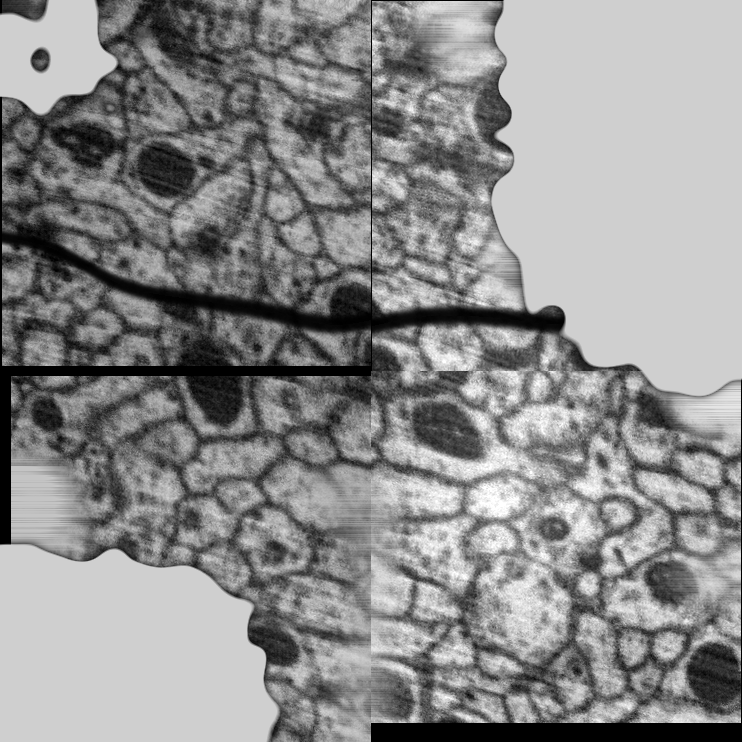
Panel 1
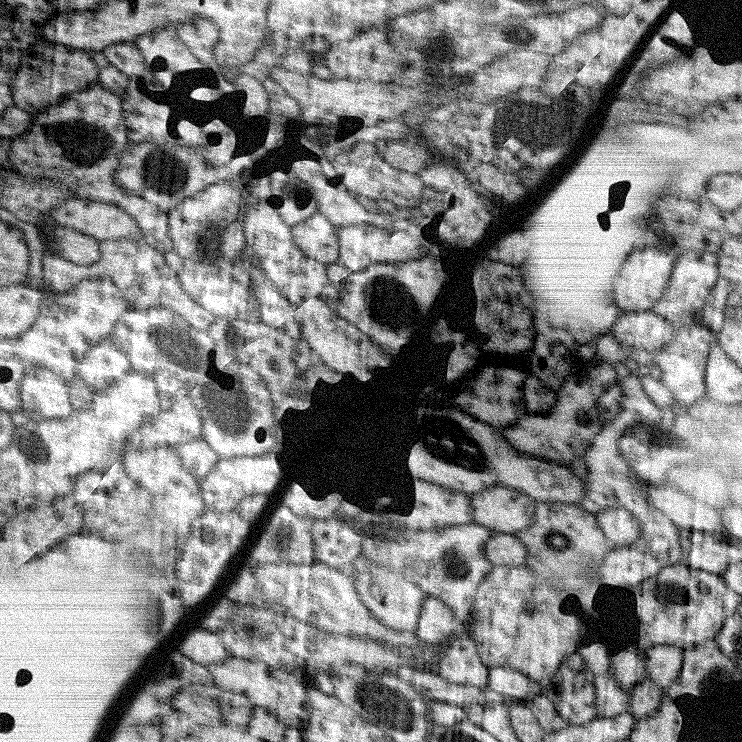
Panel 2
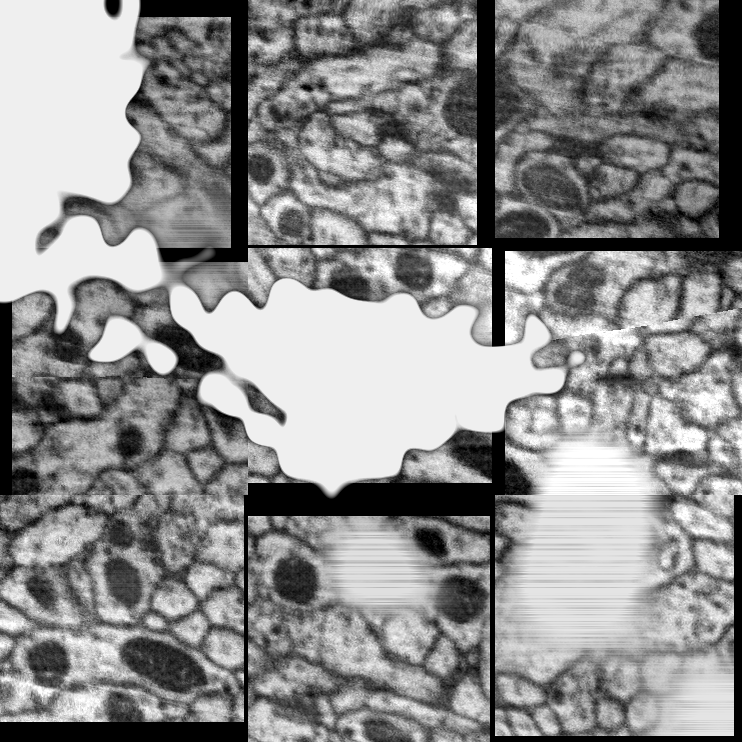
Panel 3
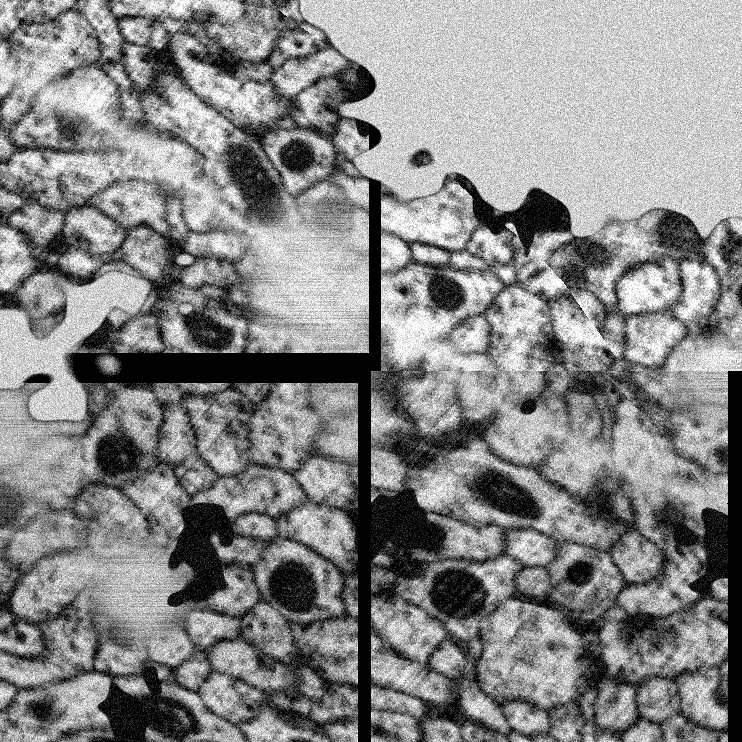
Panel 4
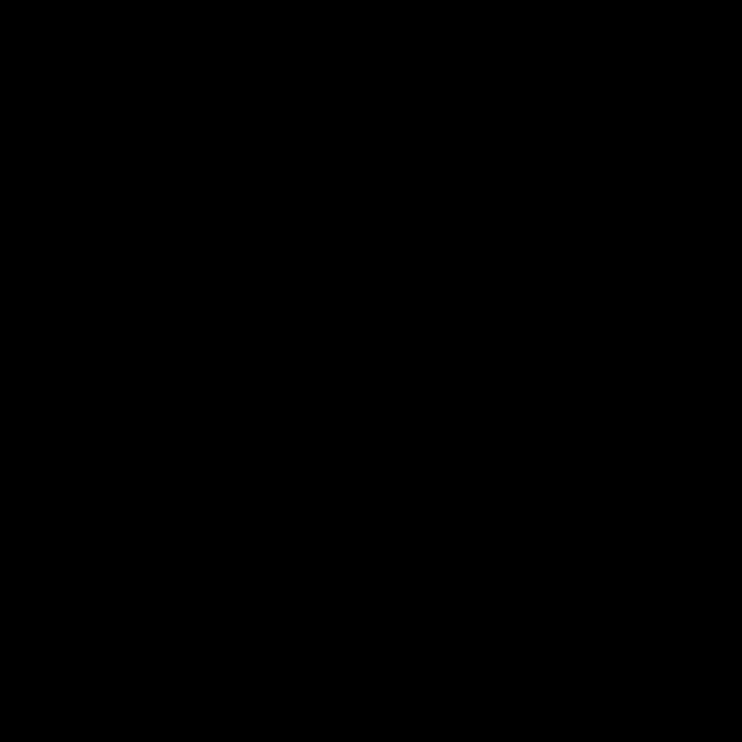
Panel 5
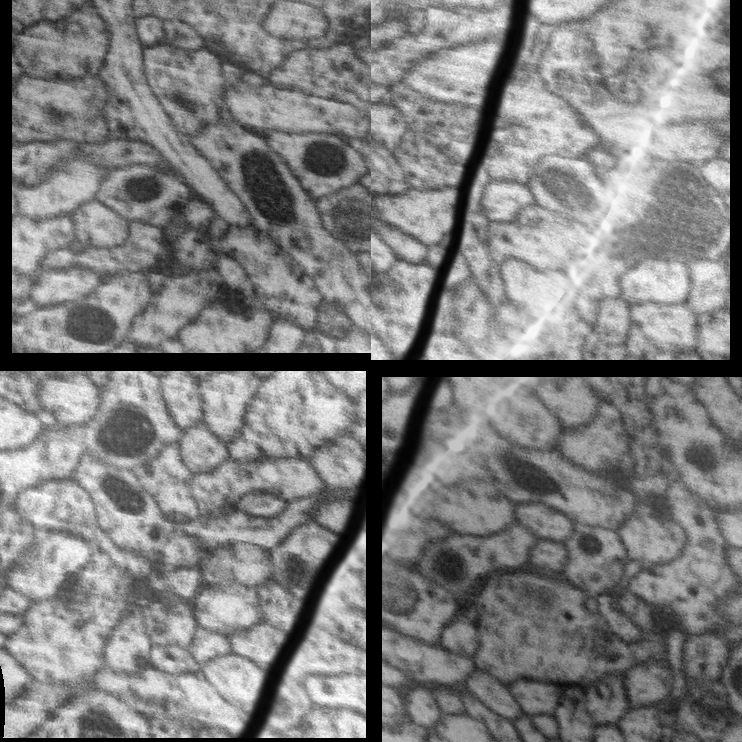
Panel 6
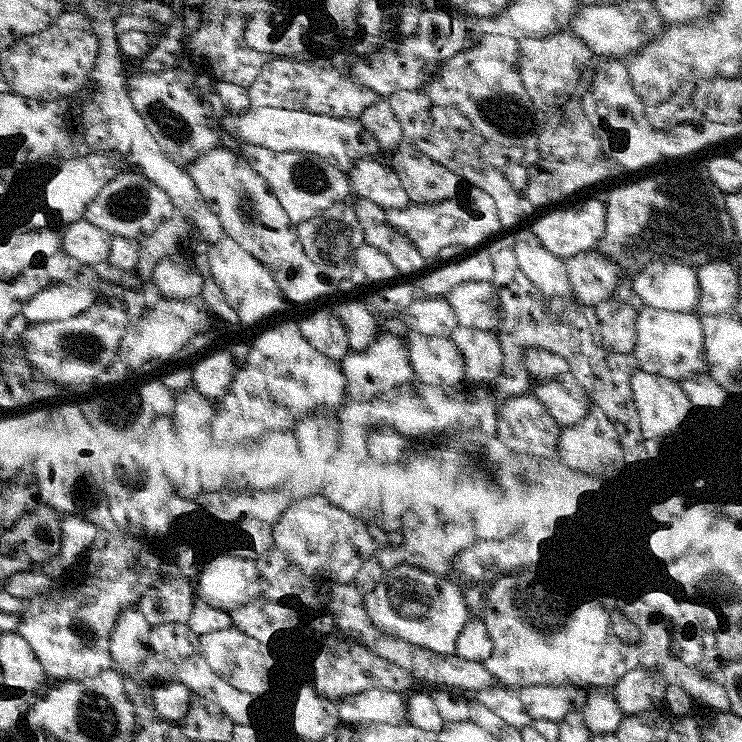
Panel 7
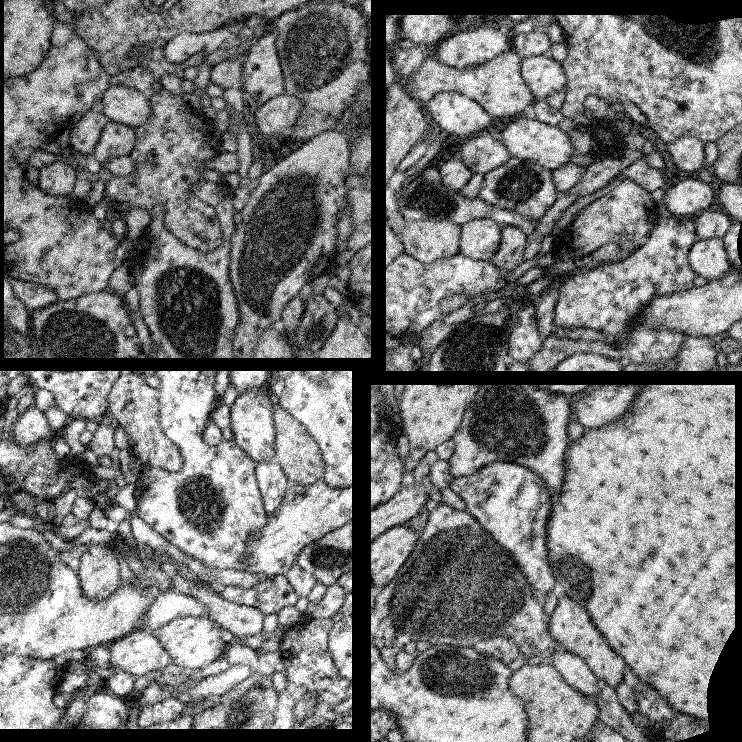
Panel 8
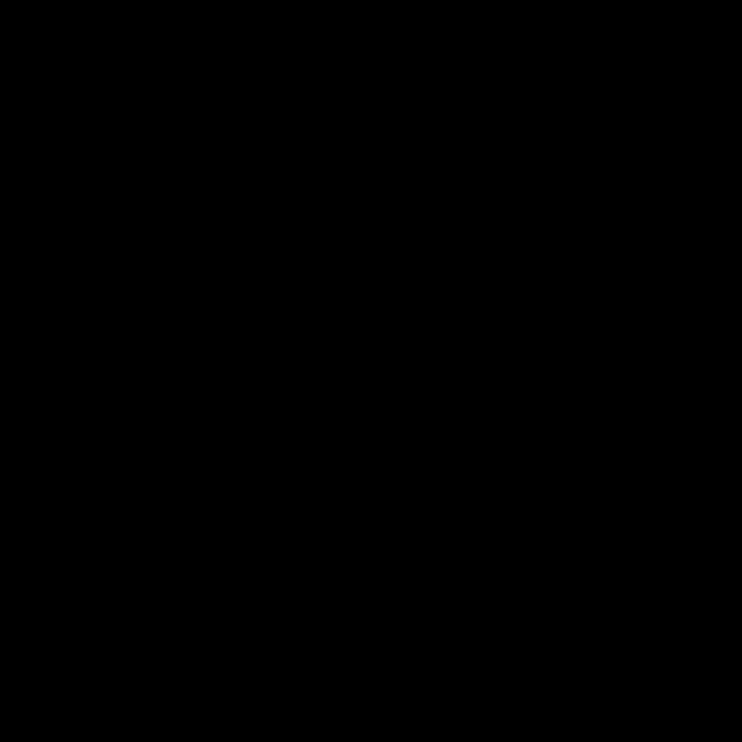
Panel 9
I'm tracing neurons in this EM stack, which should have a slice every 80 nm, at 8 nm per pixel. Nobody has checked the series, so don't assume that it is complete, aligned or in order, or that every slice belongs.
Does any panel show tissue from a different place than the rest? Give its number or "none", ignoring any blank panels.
8

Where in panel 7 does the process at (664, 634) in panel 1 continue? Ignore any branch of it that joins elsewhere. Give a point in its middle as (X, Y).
(640, 690)

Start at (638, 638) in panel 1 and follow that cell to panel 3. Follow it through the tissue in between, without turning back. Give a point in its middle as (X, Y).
(620, 678)

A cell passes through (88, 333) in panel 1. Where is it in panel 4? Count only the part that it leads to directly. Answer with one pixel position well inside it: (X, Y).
(143, 337)

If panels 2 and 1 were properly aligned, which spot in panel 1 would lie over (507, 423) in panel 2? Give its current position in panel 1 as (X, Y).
(515, 411)

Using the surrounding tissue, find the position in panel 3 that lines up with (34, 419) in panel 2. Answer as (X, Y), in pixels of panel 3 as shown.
(57, 417)

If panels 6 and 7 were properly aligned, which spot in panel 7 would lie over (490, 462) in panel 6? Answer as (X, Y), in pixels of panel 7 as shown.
(484, 463)

